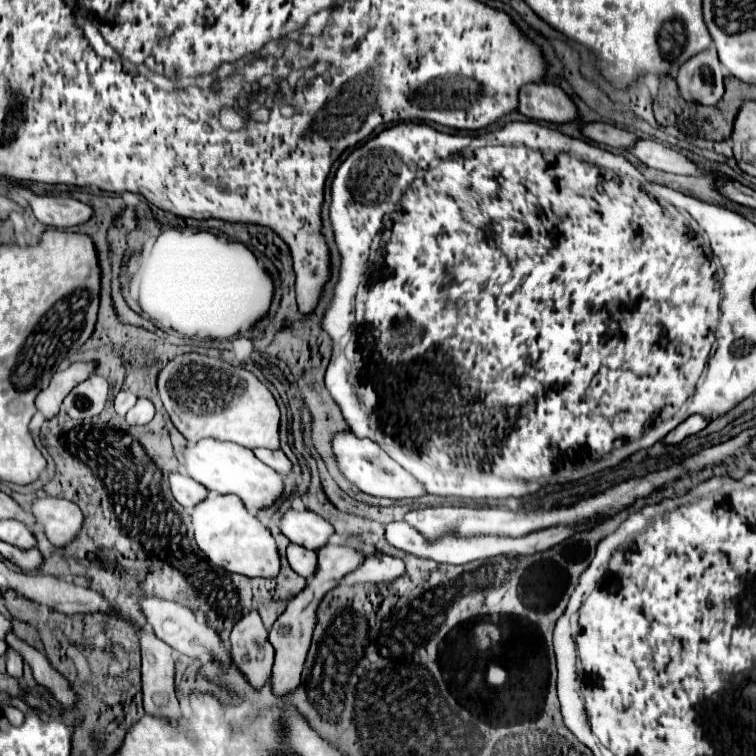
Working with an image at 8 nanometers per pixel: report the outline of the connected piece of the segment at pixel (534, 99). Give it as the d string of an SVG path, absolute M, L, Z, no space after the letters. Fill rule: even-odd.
M528 83L518 91L518 111L528 119L566 123L576 117L576 107L568 95L550 83Z

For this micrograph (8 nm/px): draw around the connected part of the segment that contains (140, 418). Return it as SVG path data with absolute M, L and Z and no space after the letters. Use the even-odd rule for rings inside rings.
M138 399L136 405L126 413L126 421L130 425L146 425L154 417L154 405L148 399Z

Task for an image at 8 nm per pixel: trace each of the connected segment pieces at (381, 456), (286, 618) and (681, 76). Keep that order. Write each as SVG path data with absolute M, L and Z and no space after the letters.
M350 429L340 431L330 441L334 461L340 469L340 473L362 493L374 495L374 497L388 497L388 499L408 499L408 497L420 497L424 495L424 487L410 477L378 443L372 439L360 439Z
M328 543L328 545L318 549L318 567L316 567L314 577L308 579L304 589L288 603L286 611L280 615L280 619L274 623L274 627L270 631L270 643L276 651L274 669L272 669L272 681L274 681L274 693L276 695L286 695L288 691L292 691L300 683L302 665L304 665L304 659L306 659L306 653L310 647L310 639L312 639L312 631L316 625L316 607L322 601L324 593L334 589L338 585L338 581L346 573L350 573L360 561L362 561L362 553L354 551L348 545Z
M710 47L686 61L678 71L676 83L686 101L718 105L720 97L724 97L724 75L716 49Z

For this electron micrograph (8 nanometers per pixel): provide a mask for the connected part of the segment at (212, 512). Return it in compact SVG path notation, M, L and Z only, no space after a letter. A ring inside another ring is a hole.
M214 491L208 493L210 495L200 501L200 505L196 505L192 511L194 539L204 555L214 565L230 573L240 573L246 577L276 577L280 569L280 559L276 551L276 541L272 539L270 531L246 511L236 495L216 495Z

